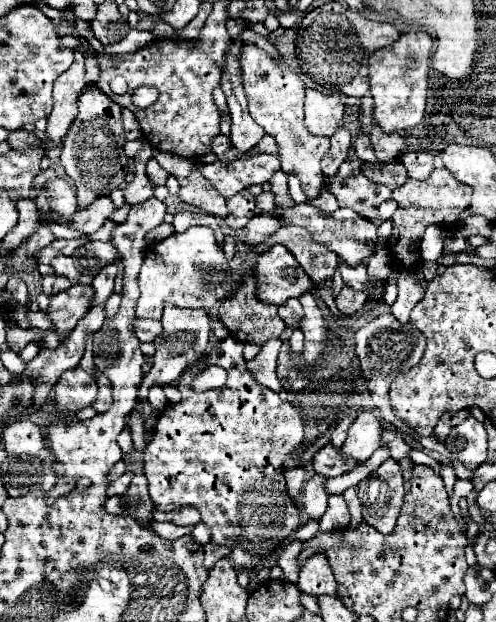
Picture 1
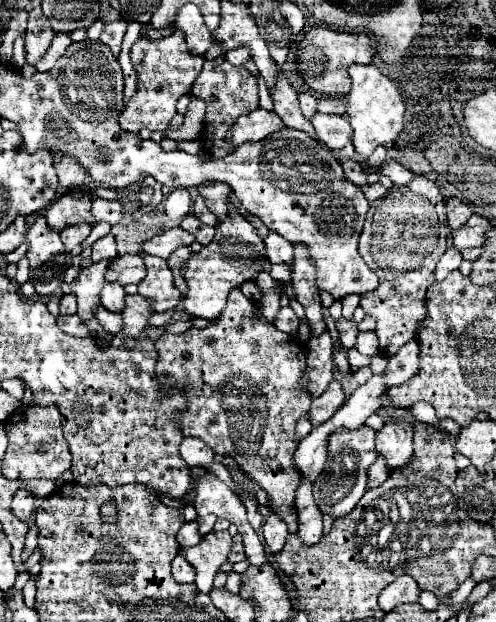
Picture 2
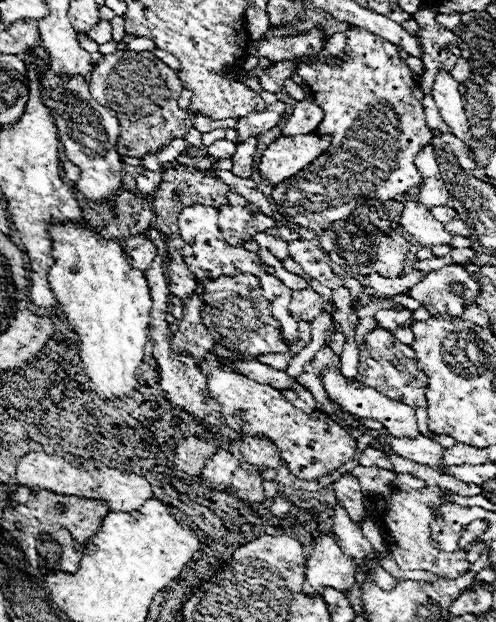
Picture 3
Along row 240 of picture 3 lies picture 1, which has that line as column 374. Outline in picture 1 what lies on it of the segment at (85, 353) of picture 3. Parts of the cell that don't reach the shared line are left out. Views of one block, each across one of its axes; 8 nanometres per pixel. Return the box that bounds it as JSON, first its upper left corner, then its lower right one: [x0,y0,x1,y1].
[368,34,432,134]

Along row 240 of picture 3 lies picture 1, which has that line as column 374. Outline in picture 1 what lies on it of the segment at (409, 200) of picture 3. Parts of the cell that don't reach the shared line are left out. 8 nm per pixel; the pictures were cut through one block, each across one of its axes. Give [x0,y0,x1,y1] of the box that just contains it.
[340,410,382,464]

